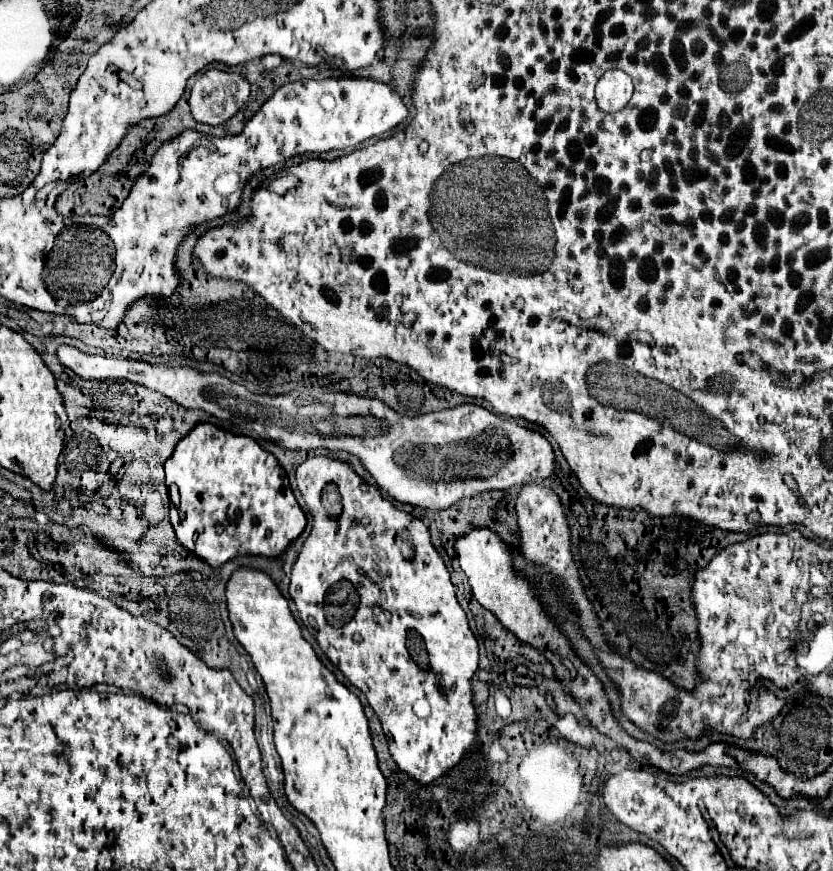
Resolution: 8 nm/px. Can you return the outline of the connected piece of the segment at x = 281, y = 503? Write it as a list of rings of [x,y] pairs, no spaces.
[[[199,423],[179,441],[175,453],[165,461],[165,485],[167,489],[173,485],[179,489],[179,505],[171,503],[169,507],[177,543],[201,561],[209,563],[213,569],[219,569],[227,561],[243,555],[279,557],[307,525],[305,513],[299,507],[289,479],[275,455],[265,453],[251,437],[233,435],[211,423]]]

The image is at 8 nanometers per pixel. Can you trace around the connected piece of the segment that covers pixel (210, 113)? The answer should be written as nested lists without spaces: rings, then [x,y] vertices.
[[[209,69],[201,73],[191,89],[189,105],[193,119],[219,125],[245,107],[251,93],[249,81],[231,71]]]

